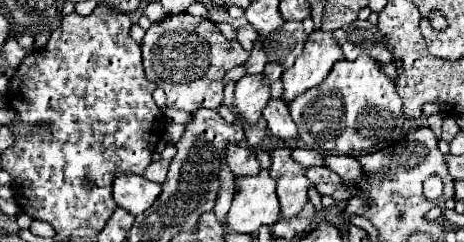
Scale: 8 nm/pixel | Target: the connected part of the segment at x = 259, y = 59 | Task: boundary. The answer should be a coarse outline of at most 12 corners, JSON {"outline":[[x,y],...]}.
{"outline":[[261,37],[241,67],[247,75],[263,71],[267,57],[261,49]]}

